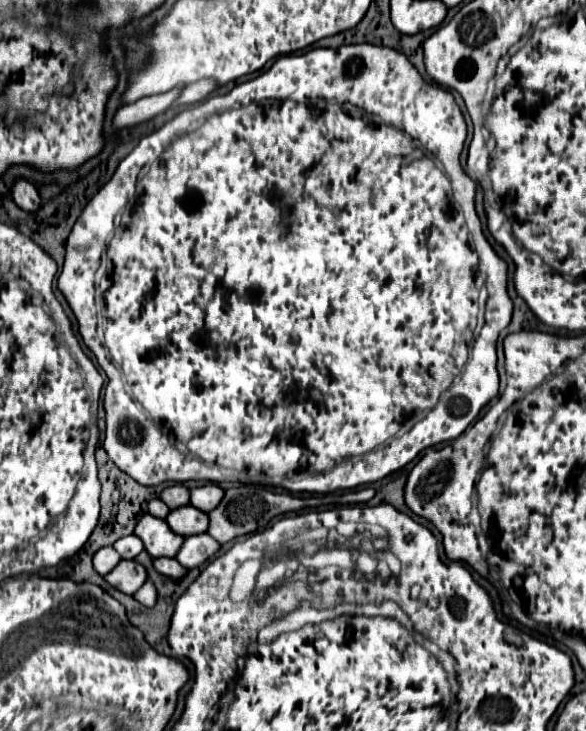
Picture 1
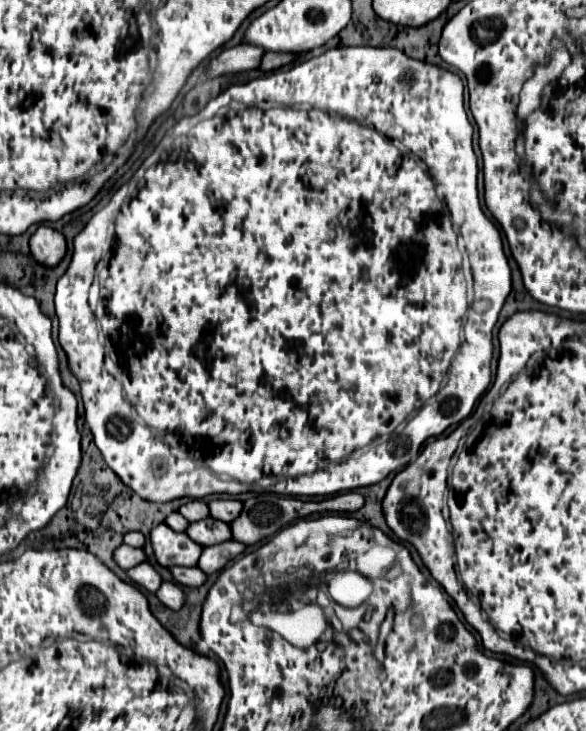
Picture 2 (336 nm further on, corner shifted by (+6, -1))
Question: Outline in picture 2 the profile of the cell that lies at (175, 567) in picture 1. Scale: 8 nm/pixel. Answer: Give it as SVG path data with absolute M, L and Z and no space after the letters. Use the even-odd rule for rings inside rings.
M172 567L174 579L186 587L200 587L206 583L206 573L198 567Z

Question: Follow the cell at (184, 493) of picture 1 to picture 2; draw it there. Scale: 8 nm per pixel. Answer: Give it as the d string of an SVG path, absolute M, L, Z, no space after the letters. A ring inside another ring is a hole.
M190 501L190 503L186 503L186 505L180 507L180 513L182 513L190 523L194 523L194 521L206 519L206 517L210 515L210 509L208 509L208 503L204 503L204 501Z

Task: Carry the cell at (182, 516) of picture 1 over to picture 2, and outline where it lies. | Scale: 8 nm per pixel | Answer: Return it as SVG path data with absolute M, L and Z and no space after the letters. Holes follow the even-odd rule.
M202 519L198 523L192 523L188 527L188 537L192 541L196 541L198 545L202 547L210 547L210 545L218 545L218 543L224 543L224 541L230 541L232 539L232 531L230 531L230 525L226 525L224 521L218 521L218 519Z

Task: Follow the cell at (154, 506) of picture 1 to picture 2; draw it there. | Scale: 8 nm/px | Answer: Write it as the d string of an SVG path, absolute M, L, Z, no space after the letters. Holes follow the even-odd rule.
M170 513L170 515L168 515L168 519L166 519L166 525L168 525L168 527L172 527L174 531L180 531L180 533L182 533L182 531L186 531L186 529L188 529L188 525L190 525L190 523L188 523L182 515L178 515L178 513Z

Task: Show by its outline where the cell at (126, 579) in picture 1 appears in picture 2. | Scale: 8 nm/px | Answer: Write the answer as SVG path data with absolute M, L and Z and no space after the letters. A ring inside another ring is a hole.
M140 563L134 569L128 569L128 575L134 579L134 583L138 583L142 589L146 591L158 591L158 587L162 585L162 577L158 575L158 571L150 565L150 563Z

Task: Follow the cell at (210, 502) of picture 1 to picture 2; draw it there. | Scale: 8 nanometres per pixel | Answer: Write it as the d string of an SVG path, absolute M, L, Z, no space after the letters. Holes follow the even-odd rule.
M216 499L210 503L210 515L224 523L232 523L242 511L242 503L234 499Z

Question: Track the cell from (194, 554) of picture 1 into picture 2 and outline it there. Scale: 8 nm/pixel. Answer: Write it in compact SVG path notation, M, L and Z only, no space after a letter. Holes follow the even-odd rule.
M226 541L226 543L220 543L220 545L212 545L212 547L204 547L202 551L202 557L198 561L198 567L212 575L216 571L222 571L234 557L238 557L242 551L246 549L244 543L240 541Z

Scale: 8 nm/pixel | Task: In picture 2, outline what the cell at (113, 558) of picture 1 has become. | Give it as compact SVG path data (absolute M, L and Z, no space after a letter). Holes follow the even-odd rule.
M122 545L122 547L118 547L118 551L114 551L114 559L122 569L132 569L138 563L146 561L146 553L144 553L144 549Z

